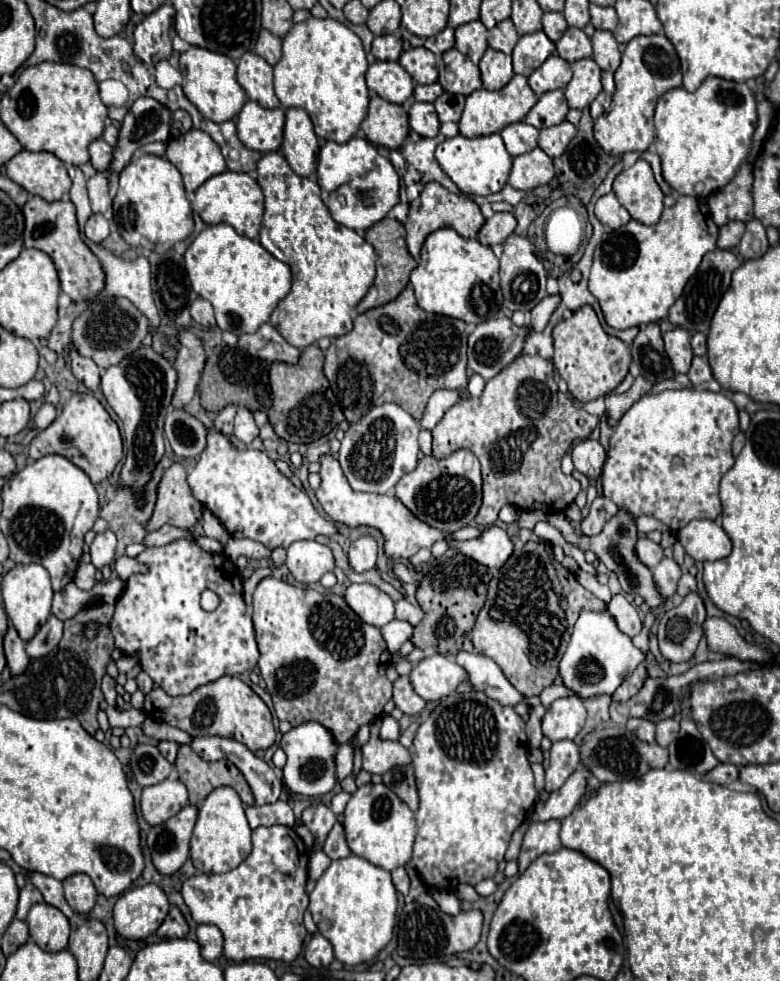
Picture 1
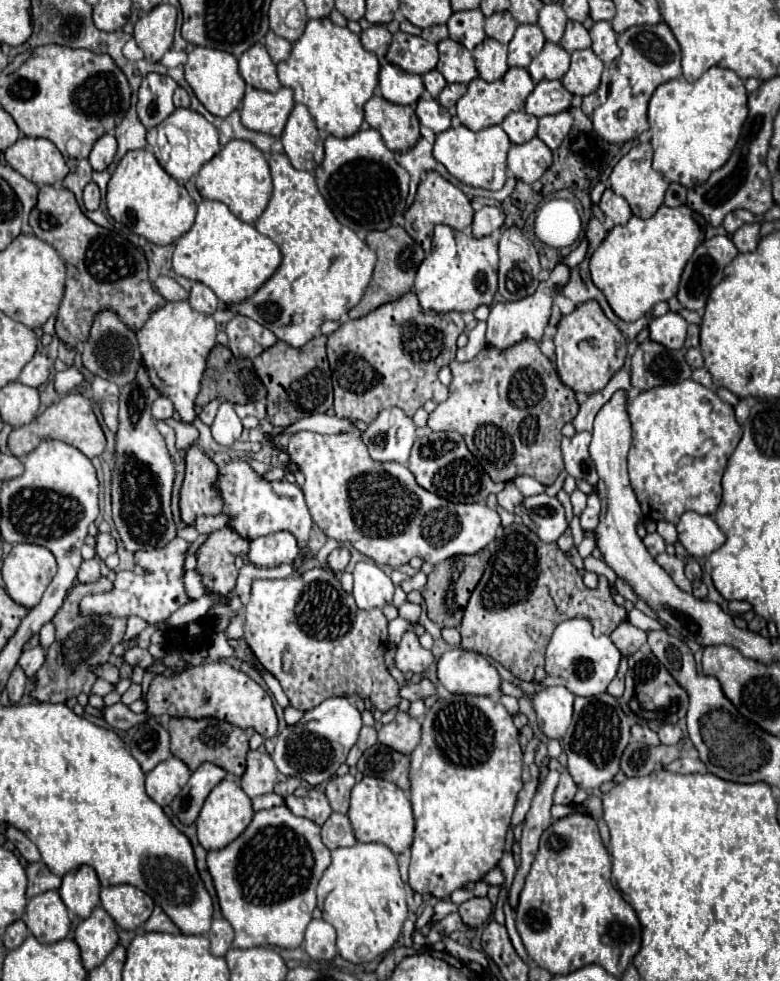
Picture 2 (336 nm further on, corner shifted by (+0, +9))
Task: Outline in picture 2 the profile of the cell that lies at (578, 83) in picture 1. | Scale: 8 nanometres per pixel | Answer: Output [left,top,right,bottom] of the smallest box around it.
[561,49,603,97]

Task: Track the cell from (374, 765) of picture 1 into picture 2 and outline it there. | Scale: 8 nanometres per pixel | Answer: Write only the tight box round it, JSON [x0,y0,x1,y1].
[379,711,421,755]

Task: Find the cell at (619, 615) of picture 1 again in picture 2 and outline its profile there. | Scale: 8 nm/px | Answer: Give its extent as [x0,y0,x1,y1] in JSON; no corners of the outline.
[609,621,647,657]

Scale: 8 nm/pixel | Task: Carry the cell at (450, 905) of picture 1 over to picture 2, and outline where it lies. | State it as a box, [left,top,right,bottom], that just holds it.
[431,901,457,925]

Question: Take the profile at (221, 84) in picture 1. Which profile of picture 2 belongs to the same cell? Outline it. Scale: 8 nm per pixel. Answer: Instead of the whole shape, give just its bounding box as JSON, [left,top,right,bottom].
[185,47,245,117]

